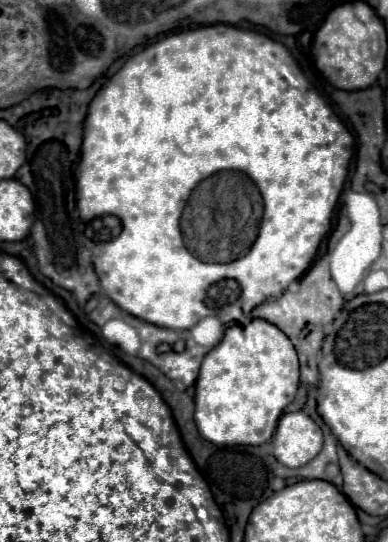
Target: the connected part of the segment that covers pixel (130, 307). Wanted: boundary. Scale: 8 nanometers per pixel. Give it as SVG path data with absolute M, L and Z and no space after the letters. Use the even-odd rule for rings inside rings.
M227 24L200 26L166 36L162 41L147 45L133 54L124 63L124 67L114 75L114 79L90 103L90 111L84 121L82 163L76 185L78 211L82 219L82 239L86 249L92 253L92 263L106 295L126 313L152 325L176 331L190 329L200 319L216 315L218 309L206 305L206 293L214 283L222 279L238 281L242 291L242 313L246 315L250 315L250 311L262 301L278 297L288 287L290 281L304 275L304 271L312 263L312 257L318 251L322 235L327 235L331 230L331 217L336 199L348 176L348 165L355 149L353 135L342 125L342 121L340 123L338 121L340 119L336 117L336 113L307 80L291 52L281 43L254 31ZM182 215L196 215L196 221L192 217L192 221L186 223L184 227Z

